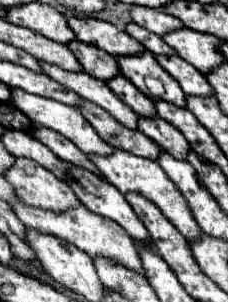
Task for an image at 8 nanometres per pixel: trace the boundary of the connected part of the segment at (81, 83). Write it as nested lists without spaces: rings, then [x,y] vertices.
[[[40,62],[42,72],[50,78],[54,78],[56,82],[60,82],[62,86],[66,86],[68,90],[76,92],[80,98],[86,98],[98,106],[102,106],[106,112],[110,112],[110,116],[114,116],[118,122],[122,122],[128,128],[136,128],[138,122],[138,114],[128,108],[102,80],[90,78],[88,72],[68,72],[62,68],[56,68],[52,64]]]

